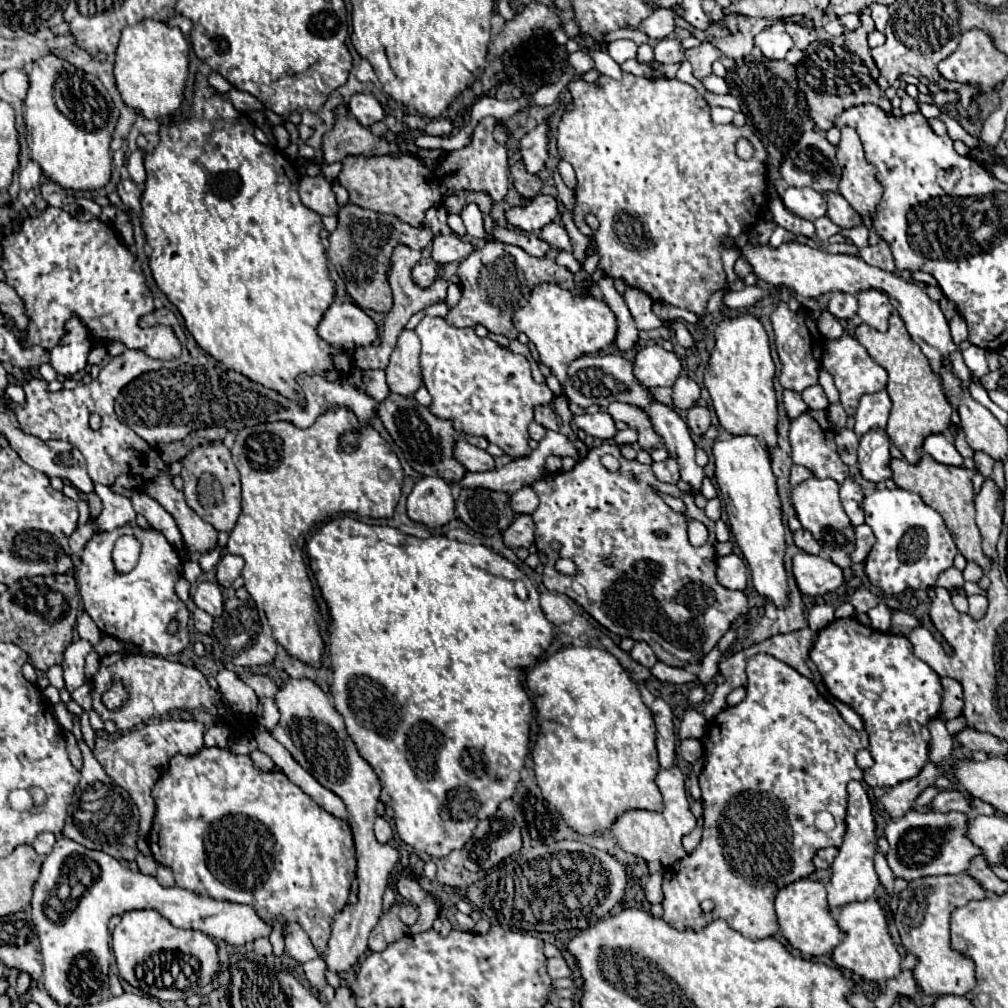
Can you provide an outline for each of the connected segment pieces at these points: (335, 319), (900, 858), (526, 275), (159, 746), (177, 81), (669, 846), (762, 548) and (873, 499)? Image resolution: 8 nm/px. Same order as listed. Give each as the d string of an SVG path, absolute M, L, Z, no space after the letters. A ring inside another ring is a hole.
M334 302L320 326L318 334L338 350L352 352L358 346L368 346L378 338L378 326L374 320L352 302Z
M910 810L900 820L892 820L886 826L886 840L890 842L890 852L886 856L896 878L916 880L924 876L944 876L966 872L972 858L982 854L970 838L966 838L966 822L970 814L966 812L932 812L932 810Z
M498 240L486 242L484 248L474 250L468 258L464 258L456 270L458 280L462 284L462 298L458 302L456 308L452 308L446 314L446 322L450 326L456 328L474 328L478 324L486 326L490 332L494 334L504 334L506 338L514 340L518 336L518 330L512 324L512 316L514 310L518 310L518 306L526 304L530 298L530 290L542 282L550 282L550 284L558 284L564 290L576 292L580 296L588 294L588 290L584 286L580 286L574 280L574 274L556 264L556 256L560 250L550 250L546 256L542 258L534 258L530 254L526 254L522 248L512 246L512 244L504 244Z
M164 720L162 724L150 724L150 726L144 726L142 730L132 730L116 738L106 736L106 734L104 736L96 734L96 746L92 754L102 764L104 772L118 786L122 786L136 802L140 810L140 834L142 836L150 832L150 826L156 814L152 786L158 782L162 772L168 768L170 758L174 758L176 754L184 754L188 758L198 754L204 742L202 738L204 738L204 726L196 720Z
M146 20L138 26L126 28L122 32L114 62L116 84L126 106L134 108L148 120L174 114L184 102L190 64L188 52L190 46L180 28L170 28L164 22L154 20Z
M678 766L670 770L662 768L656 776L656 784L664 798L664 810L662 812L646 812L646 810L624 812L614 822L612 836L616 838L618 846L622 846L626 852L644 858L646 862L660 862L664 866L672 866L674 862L686 856L686 850L682 848L682 838L694 830L696 818L690 812L690 802L688 802L686 788L684 788L684 776L678 770Z
M734 436L714 444L716 484L728 512L730 530L742 550L756 592L778 608L788 606L788 574L784 568L786 528L782 524L782 504L776 490L776 480L770 468L768 448L754 436Z
M880 488L872 496L864 498L866 524L876 536L876 544L866 558L866 576L884 594L900 594L904 590L920 590L934 586L940 572L952 566L956 556L956 544L942 520L924 500L902 488Z

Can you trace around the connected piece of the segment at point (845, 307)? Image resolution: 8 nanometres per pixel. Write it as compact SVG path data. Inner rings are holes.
M832 294L830 302L828 302L828 310L840 320L852 318L858 310L858 300L852 294Z

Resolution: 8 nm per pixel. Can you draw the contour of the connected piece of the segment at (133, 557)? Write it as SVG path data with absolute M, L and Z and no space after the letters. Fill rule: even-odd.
M120 536L112 550L116 574L130 572L136 566L138 556L140 556L140 542L134 536Z

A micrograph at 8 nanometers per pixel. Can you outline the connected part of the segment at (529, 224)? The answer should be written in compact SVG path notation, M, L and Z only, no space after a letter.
M540 194L532 200L528 200L522 208L510 208L506 212L506 220L512 226L518 226L518 228L530 232L530 230L540 230L542 226L552 222L558 214L560 214L560 210L558 210L556 198Z

